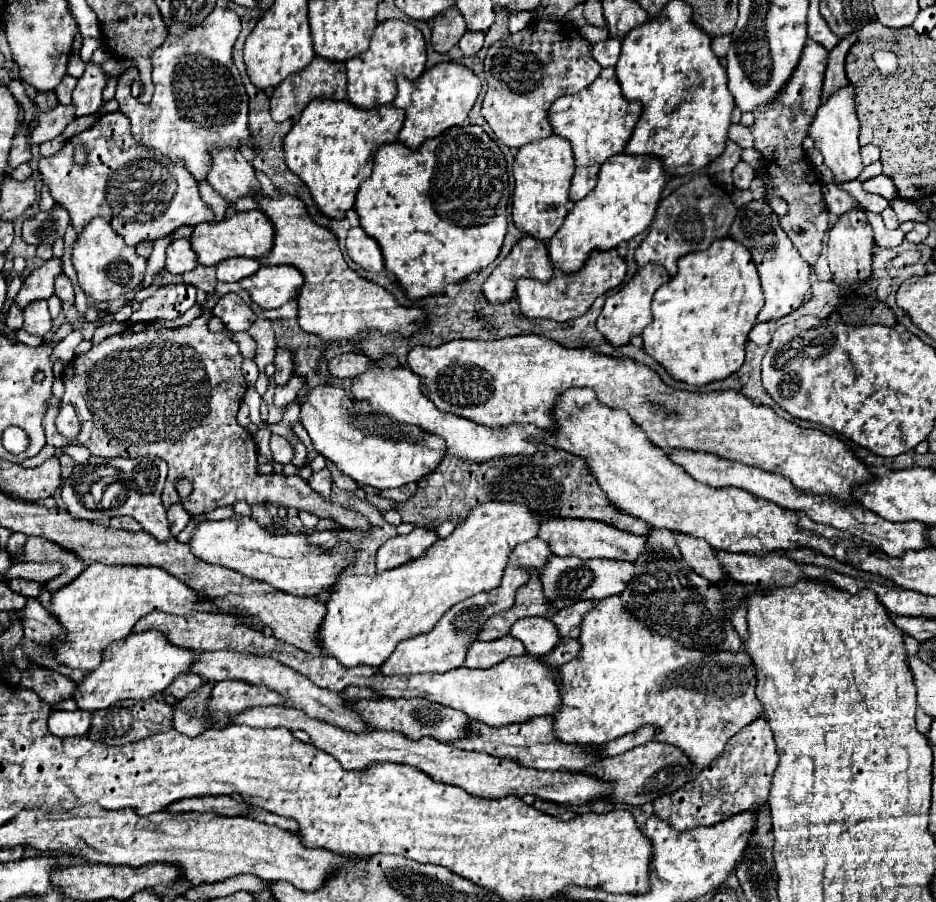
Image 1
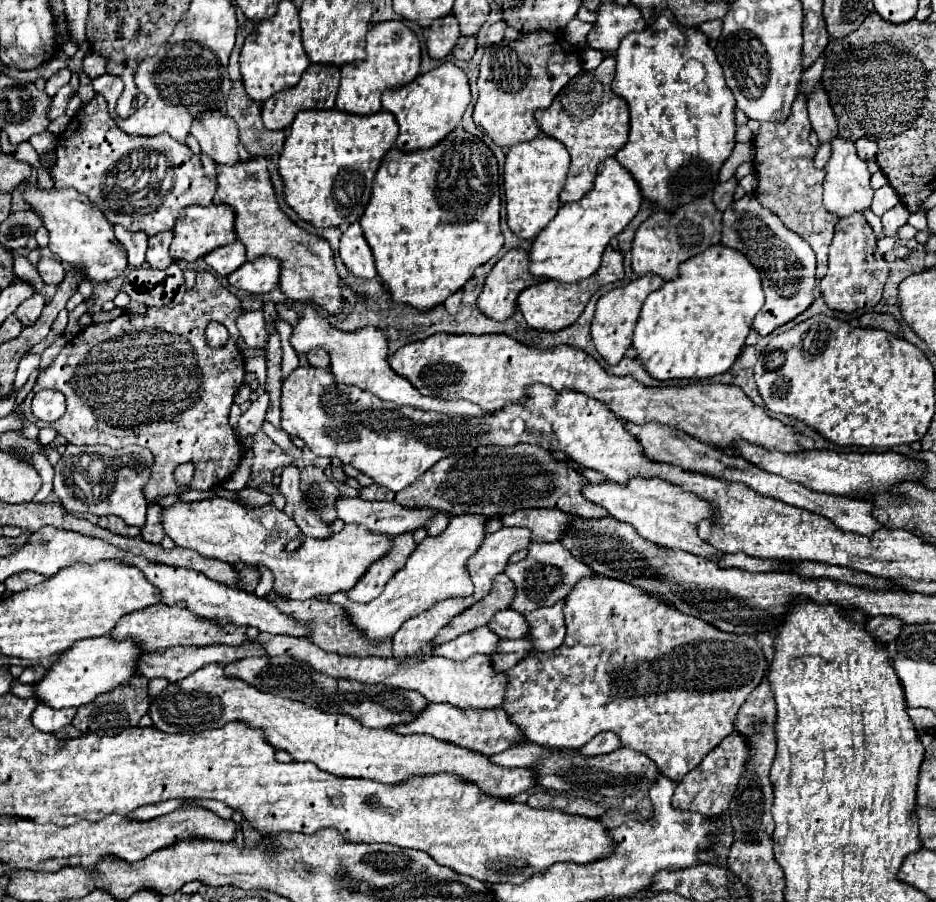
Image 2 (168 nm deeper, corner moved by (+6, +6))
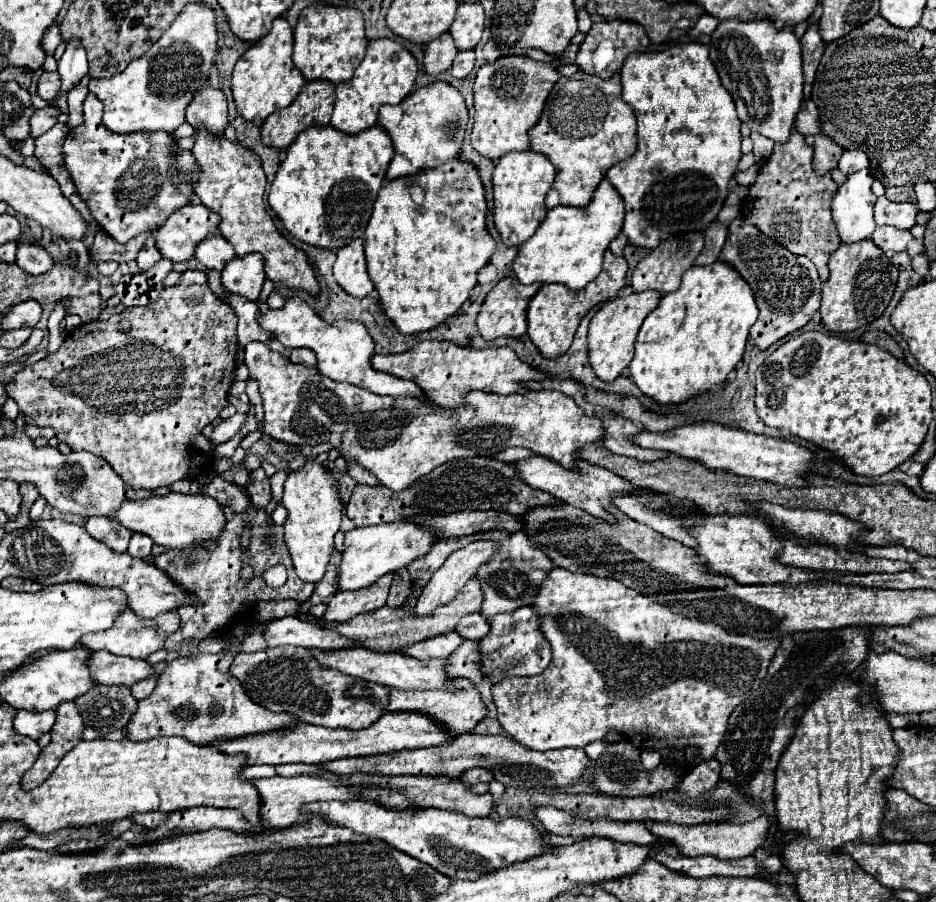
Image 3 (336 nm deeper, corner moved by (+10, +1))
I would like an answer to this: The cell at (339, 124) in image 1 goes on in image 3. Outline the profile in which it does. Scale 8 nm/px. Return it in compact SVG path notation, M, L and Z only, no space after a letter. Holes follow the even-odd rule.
M379 125L369 127L357 135L347 135L337 131L335 127L309 127L297 135L297 139L287 147L287 157L279 165L271 191L269 191L269 205L283 221L285 229L303 243L325 247L325 249L339 249L345 247L349 241L363 237L365 225L371 217L373 203L377 193L385 181L387 165L393 157L393 143L387 137L385 129Z

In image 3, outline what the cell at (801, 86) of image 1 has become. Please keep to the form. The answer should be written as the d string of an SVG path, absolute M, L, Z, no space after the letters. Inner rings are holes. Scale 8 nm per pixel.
M793 129L789 141L775 143L771 157L761 165L759 177L749 189L751 199L745 199L745 215L765 235L787 247L791 253L809 257L815 263L819 277L825 281L829 275L827 259L841 243L831 219L831 195L835 193L837 183L829 173L819 175L811 163L813 149L805 143L805 137Z

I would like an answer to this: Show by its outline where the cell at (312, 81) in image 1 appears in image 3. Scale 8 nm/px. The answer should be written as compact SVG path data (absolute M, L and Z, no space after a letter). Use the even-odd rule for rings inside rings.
M307 81L303 85L301 93L297 95L297 99L289 107L285 107L277 113L271 113L263 121L263 125L261 125L263 143L277 147L277 149L287 149L303 129L307 129L311 125L329 125L333 101L335 101L335 85L331 81Z

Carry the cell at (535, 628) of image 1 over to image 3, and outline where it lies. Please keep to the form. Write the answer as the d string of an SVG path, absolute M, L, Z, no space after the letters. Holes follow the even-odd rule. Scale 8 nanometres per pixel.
M481 613L463 617L463 619L459 621L459 625L457 625L459 635L469 637L469 639L477 639L477 641L483 639L485 635L489 635L489 629L491 629L491 625L489 625L489 621L485 619L485 615L481 615Z

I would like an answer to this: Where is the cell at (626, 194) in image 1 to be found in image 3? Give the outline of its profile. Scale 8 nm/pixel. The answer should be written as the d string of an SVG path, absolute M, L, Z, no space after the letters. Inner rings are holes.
M607 177L595 189L595 197L585 207L555 207L547 213L535 235L521 245L513 261L513 273L523 283L563 283L569 289L583 289L593 281L603 265L603 253L619 235L625 219L625 203Z

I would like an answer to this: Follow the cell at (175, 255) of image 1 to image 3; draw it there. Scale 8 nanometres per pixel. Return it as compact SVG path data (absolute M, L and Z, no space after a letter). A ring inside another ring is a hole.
M149 235L147 241L145 241L145 245L141 247L141 251L139 251L139 255L137 255L137 265L139 265L141 271L147 271L147 269L151 269L155 263L159 263L159 259L161 259L161 253L159 253L159 249L157 249L157 245L155 245L155 237Z

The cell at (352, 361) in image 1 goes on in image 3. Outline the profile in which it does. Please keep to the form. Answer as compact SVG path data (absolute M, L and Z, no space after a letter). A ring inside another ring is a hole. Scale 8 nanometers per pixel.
M293 349L289 359L293 363L301 363L305 367L317 367L317 357L315 357L315 353L311 349Z

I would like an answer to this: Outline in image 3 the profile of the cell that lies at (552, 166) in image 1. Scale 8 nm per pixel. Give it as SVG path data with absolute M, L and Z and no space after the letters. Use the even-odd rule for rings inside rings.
M513 151L503 155L493 173L493 197L495 197L495 227L501 233L501 239L505 245L523 245L541 221L547 215L545 197L555 181L555 169L549 157L537 153L537 151Z

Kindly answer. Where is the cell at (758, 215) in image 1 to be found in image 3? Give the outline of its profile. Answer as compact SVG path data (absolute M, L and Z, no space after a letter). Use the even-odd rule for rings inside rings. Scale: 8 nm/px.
M737 217L731 223L729 239L725 241L719 259L731 263L743 275L755 295L759 319L751 327L749 335L759 349L767 349L785 335L801 329L819 309L821 279L815 265L807 257L793 255L783 245L777 245L773 239L765 237L755 225L749 223L747 217Z

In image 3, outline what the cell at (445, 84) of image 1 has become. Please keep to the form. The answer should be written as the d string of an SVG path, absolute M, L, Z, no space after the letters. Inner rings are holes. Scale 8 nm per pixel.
M435 81L407 95L399 105L383 105L377 123L389 133L395 157L389 163L387 179L417 173L421 169L439 167L459 155L467 129L467 105L463 95L447 81Z

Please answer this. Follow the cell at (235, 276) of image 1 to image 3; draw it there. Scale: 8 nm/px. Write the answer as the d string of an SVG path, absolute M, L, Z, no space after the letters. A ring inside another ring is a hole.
M219 233L201 241L197 251L195 251L195 259L213 271L223 271L223 267L233 257L235 257L233 245L229 241L225 241L225 237L221 237Z

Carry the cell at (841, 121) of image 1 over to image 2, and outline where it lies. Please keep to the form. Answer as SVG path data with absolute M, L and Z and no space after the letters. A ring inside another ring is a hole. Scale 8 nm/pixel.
M837 136L837 140L831 142L831 150L833 150L833 154L831 154L831 160L825 166L827 176L825 176L825 182L823 182L823 188L825 188L823 204L825 204L825 208L829 212L841 216L841 218L851 216L853 212L869 210L875 190L871 188L871 172L867 168L867 162L859 160L853 142L841 140L839 136Z

